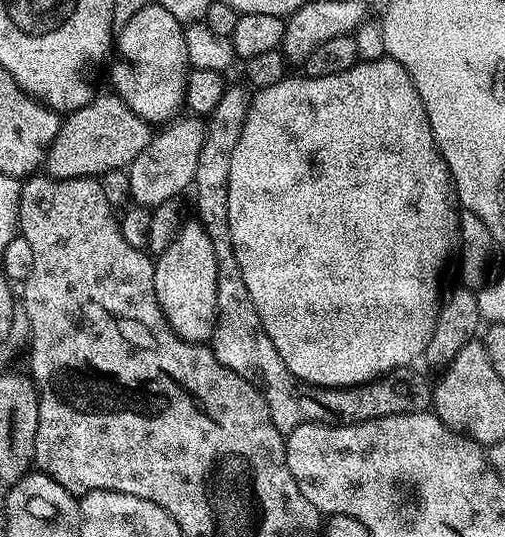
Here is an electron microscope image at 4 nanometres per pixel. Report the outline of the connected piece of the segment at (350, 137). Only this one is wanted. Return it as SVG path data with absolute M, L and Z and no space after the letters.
M383 58L376 61L361 60L350 70L342 70L342 74L326 74L326 78L310 78L300 74L289 74L284 77L282 82L277 82L275 86L266 86L259 89L251 97L246 122L242 126L242 134L238 138L238 146L234 146L234 154L230 154L230 178L228 179L228 221L230 222L230 238L232 239L232 249L238 258L238 270L242 270L242 282L246 282L246 290L254 302L254 310L266 330L270 334L270 342L274 342L274 350L282 358L282 362L287 366L292 374L305 384L316 384L320 388L353 388L359 384L369 384L372 380L377 380L380 376L387 376L389 372L394 372L398 368L406 368L415 365L424 355L426 346L434 334L434 322L440 313L442 303L442 291L440 292L440 271L444 268L444 263L448 260L448 255L453 255L454 241L457 239L456 218L457 209L454 207L454 189L452 187L452 175L448 172L446 162L442 154L436 149L434 134L430 130L430 122L426 118L426 106L422 106L422 98L418 98L418 90L413 86L412 79L403 66L397 60Z

